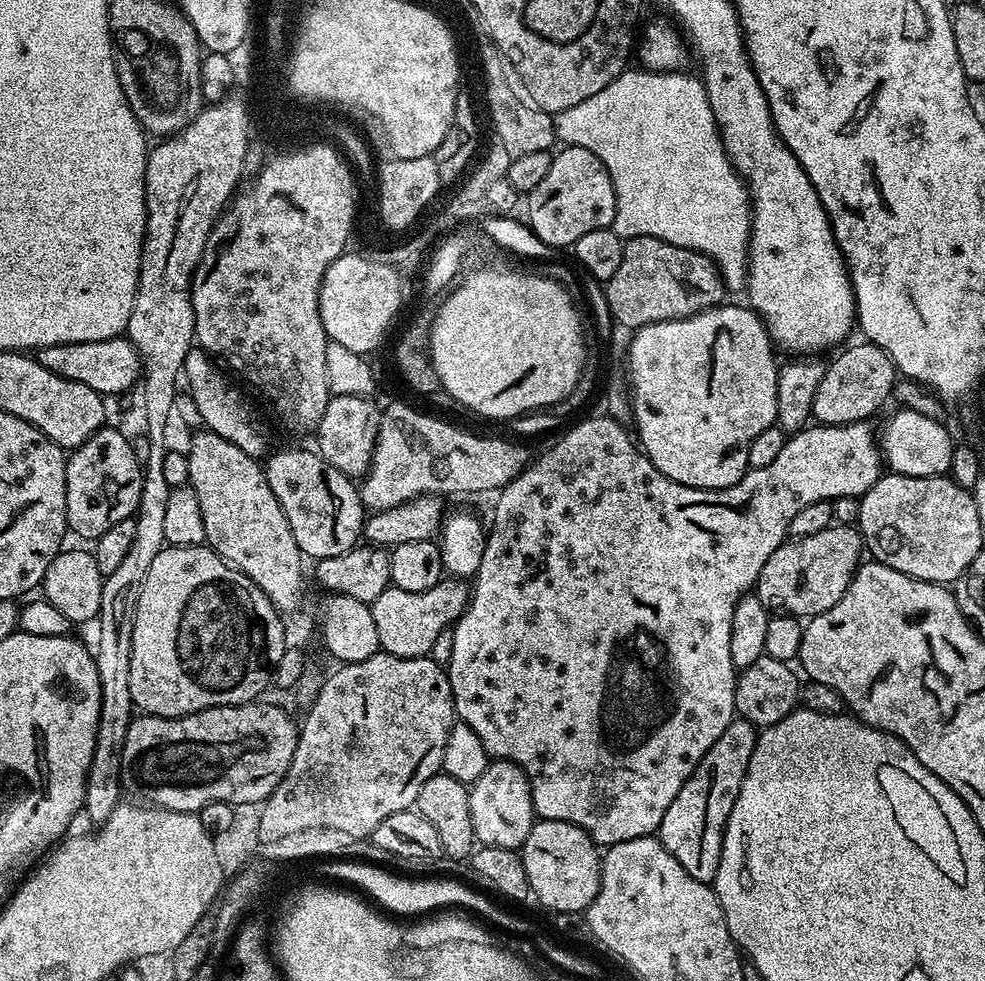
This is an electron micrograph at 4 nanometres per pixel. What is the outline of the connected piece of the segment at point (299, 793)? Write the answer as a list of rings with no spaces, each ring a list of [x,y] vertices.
[[[383,650],[374,653],[370,658],[353,664],[340,664],[337,672],[325,682],[308,712],[304,724],[299,725],[296,737],[296,749],[294,758],[288,767],[288,773],[282,778],[282,782],[263,801],[260,808],[260,821],[258,831],[262,831],[265,837],[283,836],[285,832],[296,831],[304,825],[331,824],[337,828],[345,828],[348,835],[356,835],[359,838],[371,837],[372,831],[382,822],[382,818],[390,818],[390,814],[398,814],[402,810],[412,808],[418,798],[418,790],[426,783],[426,778],[435,776],[441,771],[442,750],[446,750],[446,734],[450,734],[454,721],[457,719],[456,707],[452,701],[452,691],[448,681],[448,673],[441,665],[428,656],[415,656],[414,658],[402,658]]]

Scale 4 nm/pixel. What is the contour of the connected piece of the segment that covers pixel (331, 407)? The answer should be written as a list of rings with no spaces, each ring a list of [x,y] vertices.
[[[333,396],[322,414],[322,422],[316,427],[315,447],[324,460],[338,471],[353,478],[363,477],[370,469],[379,432],[381,405],[366,396]]]

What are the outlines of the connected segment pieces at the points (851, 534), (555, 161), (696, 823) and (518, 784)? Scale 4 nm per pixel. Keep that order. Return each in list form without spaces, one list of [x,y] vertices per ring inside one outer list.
[[[833,523],[831,527],[820,530],[816,534],[789,539],[780,544],[774,554],[770,554],[766,566],[762,566],[762,574],[758,574],[754,595],[762,606],[769,610],[783,610],[787,615],[797,618],[811,618],[830,610],[846,594],[850,582],[865,555],[864,538],[851,524]]]
[[[564,146],[553,155],[550,170],[546,170],[542,182],[527,193],[528,216],[526,223],[534,234],[553,250],[567,246],[575,246],[582,234],[590,234],[590,230],[611,228],[616,213],[614,186],[610,182],[610,174],[606,174],[606,166],[598,162],[590,150]]]
[[[733,718],[730,726],[718,734],[718,742],[702,754],[698,766],[690,774],[690,778],[678,790],[678,798],[670,802],[670,810],[662,817],[658,829],[658,838],[662,846],[674,858],[678,858],[678,866],[690,874],[698,882],[711,885],[716,879],[718,862],[722,854],[724,831],[730,818],[730,810],[734,810],[734,802],[742,790],[742,782],[746,778],[746,770],[750,766],[750,758],[754,754],[754,746],[758,729],[748,720]]]
[[[493,759],[469,789],[471,824],[481,845],[500,846],[502,849],[518,850],[526,840],[535,823],[532,792],[528,776],[516,763]]]

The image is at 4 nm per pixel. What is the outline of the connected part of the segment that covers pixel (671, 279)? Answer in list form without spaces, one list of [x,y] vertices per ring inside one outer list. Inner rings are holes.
[[[649,236],[624,240],[622,266],[618,266],[614,278],[607,280],[603,289],[613,321],[627,330],[693,316],[705,308],[716,307],[726,296],[724,280],[714,260],[701,252]]]

